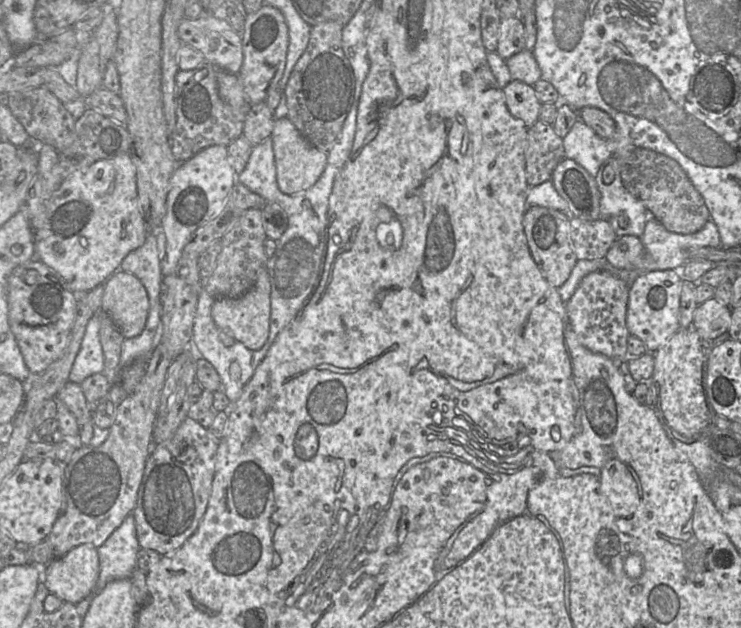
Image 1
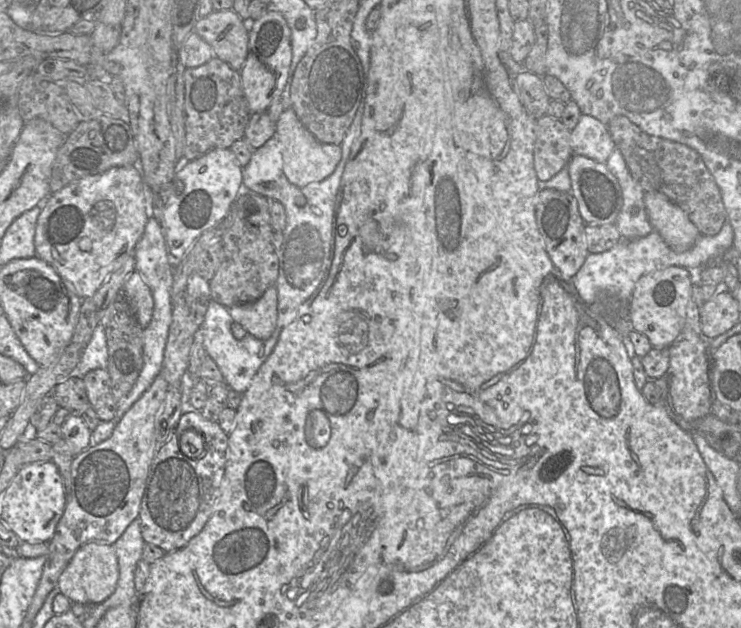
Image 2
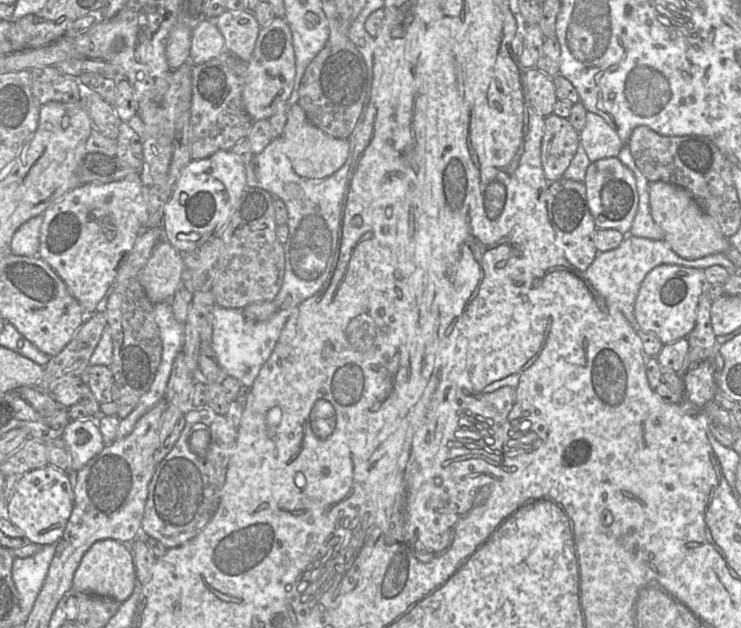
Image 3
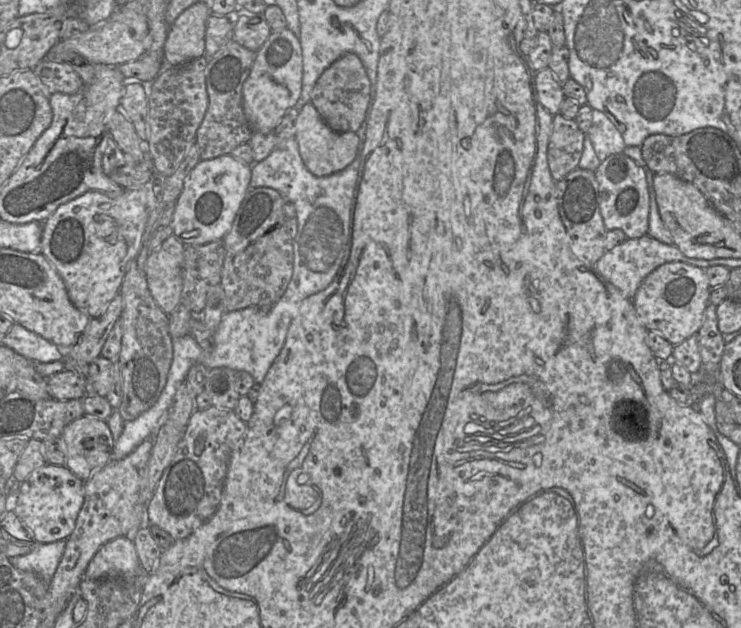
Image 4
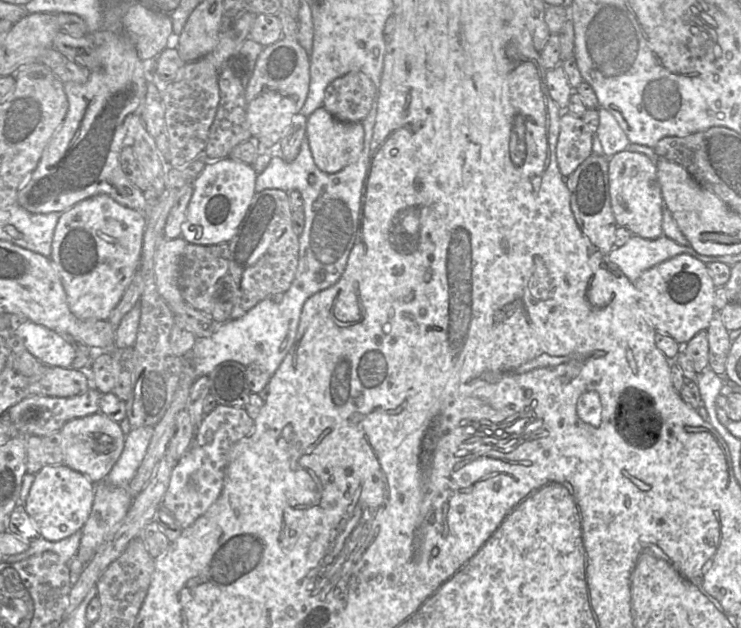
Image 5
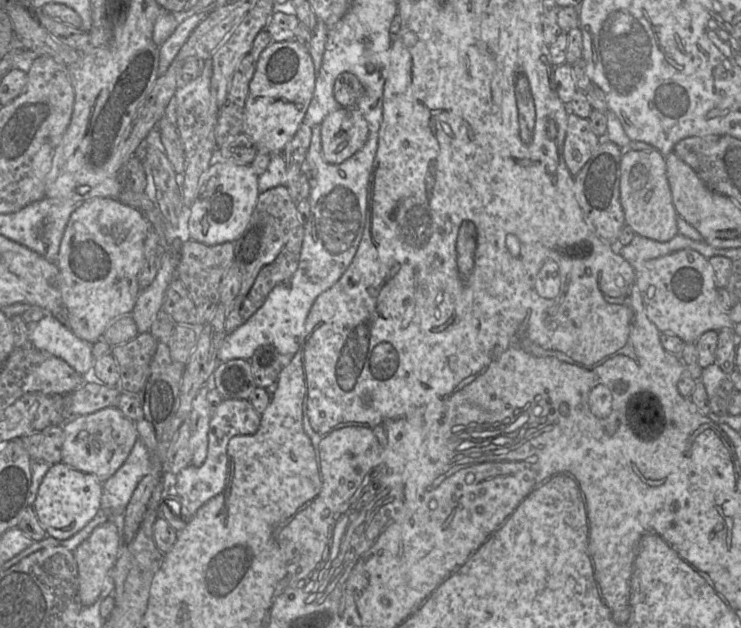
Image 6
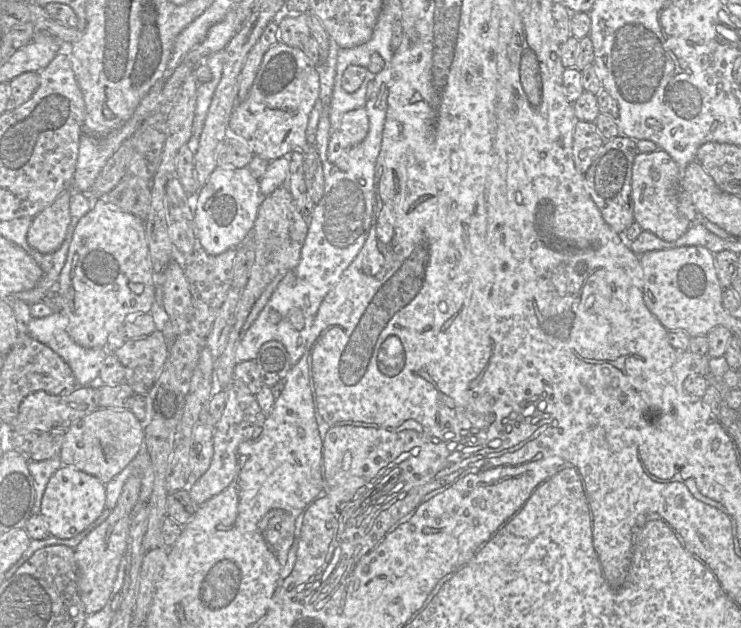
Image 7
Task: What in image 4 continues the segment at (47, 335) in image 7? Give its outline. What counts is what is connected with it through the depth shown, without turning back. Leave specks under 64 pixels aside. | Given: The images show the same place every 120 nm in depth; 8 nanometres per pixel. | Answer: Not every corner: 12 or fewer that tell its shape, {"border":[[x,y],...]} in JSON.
{"border":[[16,323],[1,343],[37,363],[60,361],[62,348]]}

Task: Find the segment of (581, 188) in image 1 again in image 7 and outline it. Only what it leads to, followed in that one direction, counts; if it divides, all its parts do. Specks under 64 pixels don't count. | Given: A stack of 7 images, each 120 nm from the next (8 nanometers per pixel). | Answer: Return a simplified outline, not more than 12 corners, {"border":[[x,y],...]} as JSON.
{"border":[[663,149],[636,154],[634,222],[667,242],[690,227],[680,168]]}

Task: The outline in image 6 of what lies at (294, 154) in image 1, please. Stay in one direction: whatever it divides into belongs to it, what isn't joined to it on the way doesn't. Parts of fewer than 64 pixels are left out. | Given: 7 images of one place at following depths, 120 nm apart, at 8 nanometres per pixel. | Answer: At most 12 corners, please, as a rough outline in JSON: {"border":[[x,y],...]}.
{"border":[[358,108],[320,124],[324,159],[341,164],[368,139]]}

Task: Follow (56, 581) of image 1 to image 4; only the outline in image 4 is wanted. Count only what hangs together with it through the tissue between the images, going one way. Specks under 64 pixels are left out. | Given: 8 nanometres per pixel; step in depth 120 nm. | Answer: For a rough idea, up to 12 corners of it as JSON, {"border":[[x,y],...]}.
{"border":[[115,538],[89,562],[83,579],[143,572],[133,540]]}

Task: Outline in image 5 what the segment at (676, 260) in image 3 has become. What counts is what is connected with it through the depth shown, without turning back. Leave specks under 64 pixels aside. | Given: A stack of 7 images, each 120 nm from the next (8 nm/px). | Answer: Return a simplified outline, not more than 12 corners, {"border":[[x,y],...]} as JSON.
{"border":[[632,235],[608,259],[635,282],[645,270],[679,254],[699,254],[664,235]]}

